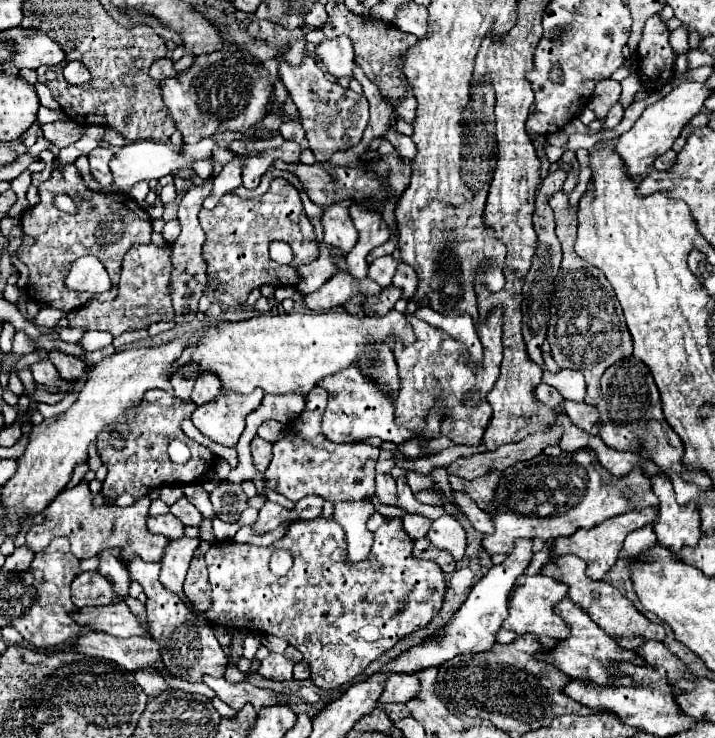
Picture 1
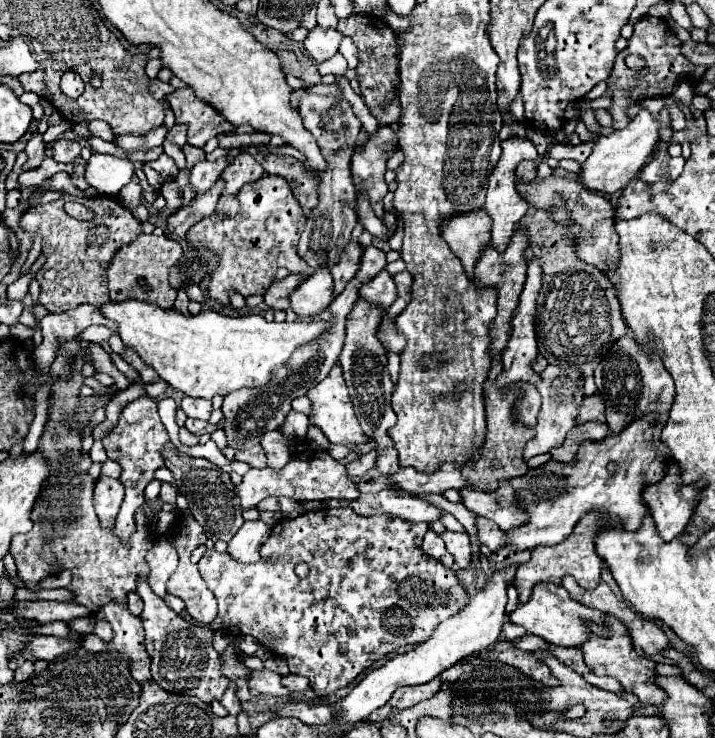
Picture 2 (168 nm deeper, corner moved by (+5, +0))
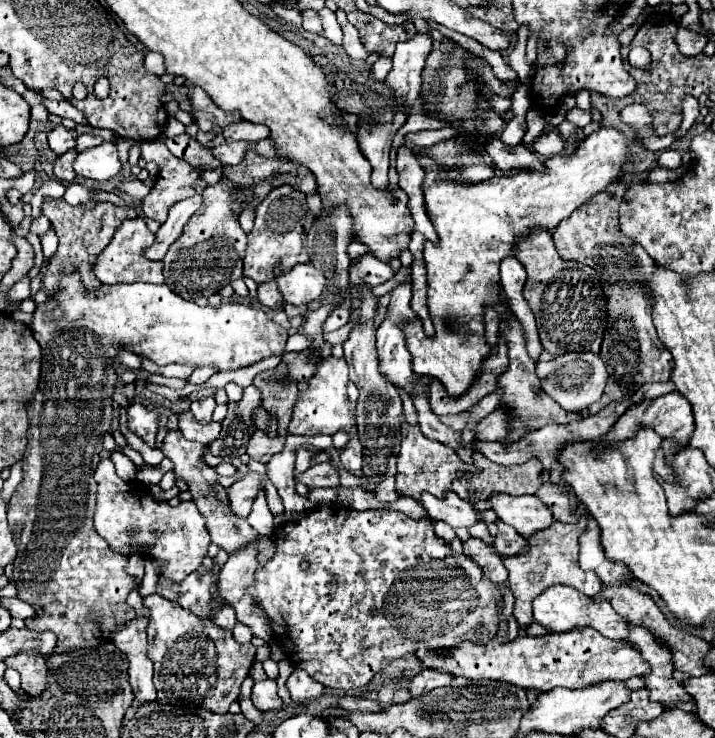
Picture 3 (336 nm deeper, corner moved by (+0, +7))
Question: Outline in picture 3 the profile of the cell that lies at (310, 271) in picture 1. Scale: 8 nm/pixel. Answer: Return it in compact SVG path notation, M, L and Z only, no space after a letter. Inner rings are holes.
M270 280L266 284L258 284L258 300L260 300L260 304L264 304L268 308L276 308L276 306L280 306L284 302L284 296L278 290L276 282Z

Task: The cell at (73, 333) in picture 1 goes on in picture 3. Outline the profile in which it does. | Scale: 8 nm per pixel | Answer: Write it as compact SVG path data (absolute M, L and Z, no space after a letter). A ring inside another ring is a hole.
M118 348L116 358L118 358L126 368L130 368L130 370L140 370L140 358L138 358L132 350L128 350L128 348Z

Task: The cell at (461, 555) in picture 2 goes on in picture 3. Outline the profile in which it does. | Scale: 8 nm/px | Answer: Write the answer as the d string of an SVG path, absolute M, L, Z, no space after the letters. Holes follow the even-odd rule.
M468 538L466 542L462 542L462 546L464 546L464 554L472 558L494 584L506 582L508 574L506 574L506 568L502 566L498 552L494 552L490 546L486 546L478 538Z

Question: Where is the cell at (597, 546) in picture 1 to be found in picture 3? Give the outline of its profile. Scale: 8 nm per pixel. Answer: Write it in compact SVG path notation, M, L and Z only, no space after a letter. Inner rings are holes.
M582 516L576 524L552 524L546 530L534 532L528 538L528 550L516 556L502 556L502 562L508 570L508 586L514 592L516 604L514 604L514 616L520 624L520 628L526 628L532 620L532 600L542 594L552 584L564 584L578 588L580 592L588 592L590 596L598 594L602 590L602 580L594 572L584 572L578 566L578 538L580 532L586 532L588 518Z

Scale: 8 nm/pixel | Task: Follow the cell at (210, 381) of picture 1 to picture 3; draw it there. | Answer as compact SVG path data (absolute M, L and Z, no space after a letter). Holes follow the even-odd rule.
M208 396L208 398L202 398L202 400L194 400L194 402L190 404L190 412L194 414L194 418L196 418L198 422L210 422L210 420L212 420L212 410L214 410L214 406L216 406L214 398Z

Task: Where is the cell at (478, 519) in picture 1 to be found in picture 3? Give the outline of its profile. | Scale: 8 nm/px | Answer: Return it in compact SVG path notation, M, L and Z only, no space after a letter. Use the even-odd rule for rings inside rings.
M496 520L498 534L494 538L494 546L498 554L520 554L526 550L526 538L522 538L512 526L506 526L502 520Z

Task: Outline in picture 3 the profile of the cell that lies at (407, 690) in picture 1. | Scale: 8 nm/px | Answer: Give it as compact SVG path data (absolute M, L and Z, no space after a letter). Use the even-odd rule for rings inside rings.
M424 668L420 674L416 674L410 682L408 682L408 692L412 698L418 698L422 694L428 694L430 690L438 688L438 686L448 686L452 682L454 676L438 672L438 670L428 670Z

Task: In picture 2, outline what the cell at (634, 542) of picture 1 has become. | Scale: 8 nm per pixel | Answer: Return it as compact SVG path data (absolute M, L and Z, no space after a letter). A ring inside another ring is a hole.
M656 416L639 417L627 425L617 437L605 437L603 441L589 441L581 447L581 455L571 463L549 461L537 469L529 469L525 477L511 479L519 505L529 513L529 525L507 533L507 545L515 549L535 549L539 545L557 545L567 539L575 523L589 511L603 511L623 521L627 531L637 531L647 505L641 497L643 489L657 483L671 461L665 445L653 445L653 429Z

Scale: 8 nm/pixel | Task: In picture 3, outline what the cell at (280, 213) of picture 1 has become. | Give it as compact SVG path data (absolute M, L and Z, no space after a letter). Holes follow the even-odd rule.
M290 184L272 188L266 198L256 208L256 222L248 234L248 248L244 256L244 276L262 284L276 278L276 270L288 272L296 264L308 262L308 254L302 244L302 234L306 224L310 224L312 214L306 206L306 196L294 190Z

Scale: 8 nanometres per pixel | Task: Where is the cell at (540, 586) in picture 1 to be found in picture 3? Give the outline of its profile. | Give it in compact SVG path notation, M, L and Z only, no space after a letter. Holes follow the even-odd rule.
M550 586L532 602L534 606L534 620L544 626L548 632L564 634L576 628L594 628L606 638L622 640L628 634L630 624L610 606L610 602L594 602L590 596L570 588L570 586Z

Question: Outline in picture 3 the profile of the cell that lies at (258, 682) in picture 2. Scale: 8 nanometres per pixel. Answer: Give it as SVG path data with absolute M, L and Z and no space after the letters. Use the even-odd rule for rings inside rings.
M266 678L262 682L256 682L252 688L252 702L258 710L266 712L266 710L276 710L282 708L282 700L278 696L278 688L276 688L276 680Z

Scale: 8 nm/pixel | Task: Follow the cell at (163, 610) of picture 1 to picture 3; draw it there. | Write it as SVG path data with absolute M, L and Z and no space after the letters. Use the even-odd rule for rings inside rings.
M158 594L144 596L144 606L150 610L146 634L148 656L154 662L156 700L168 704L194 704L216 714L226 714L228 706L240 694L240 684L248 676L256 648L252 644L238 644L232 632L208 618L202 620L182 610L182 606Z

